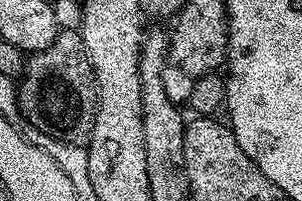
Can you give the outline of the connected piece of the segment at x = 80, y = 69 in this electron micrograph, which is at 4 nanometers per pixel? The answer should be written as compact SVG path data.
M60 30L53 45L34 52L24 62L23 74L17 83L17 102L24 119L41 129L41 133L74 147L84 146L91 140L99 91L78 30Z

